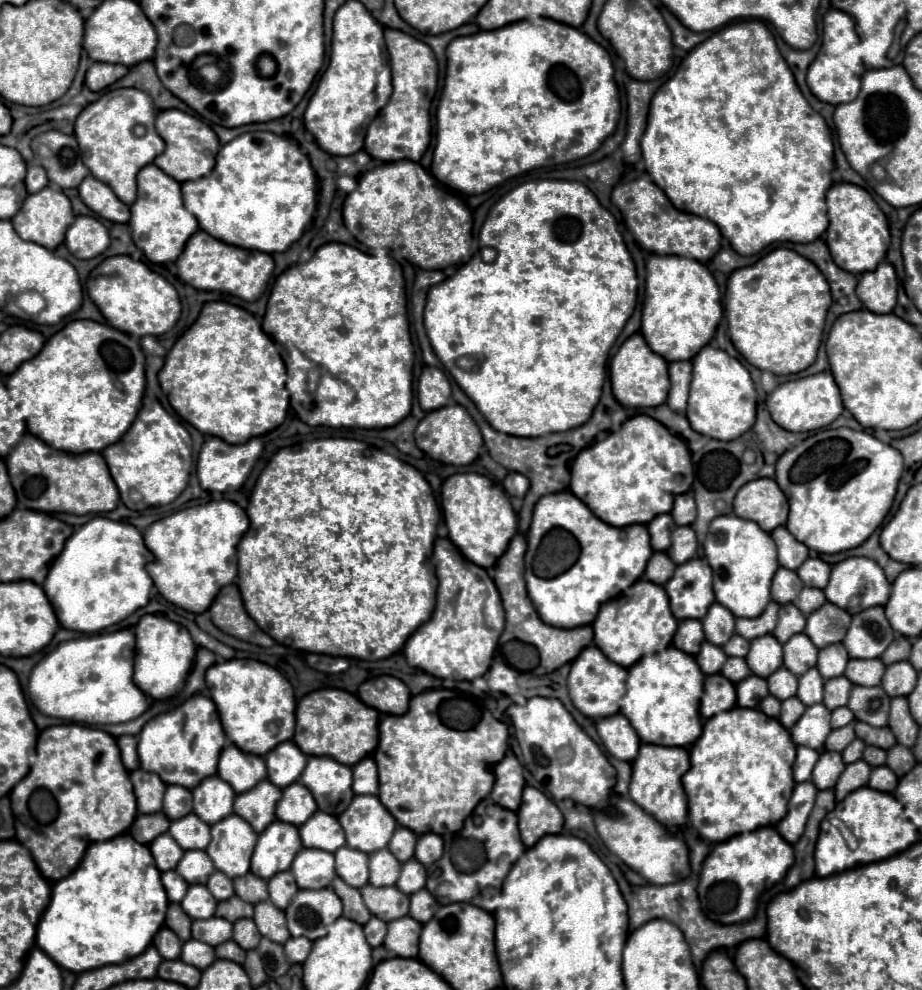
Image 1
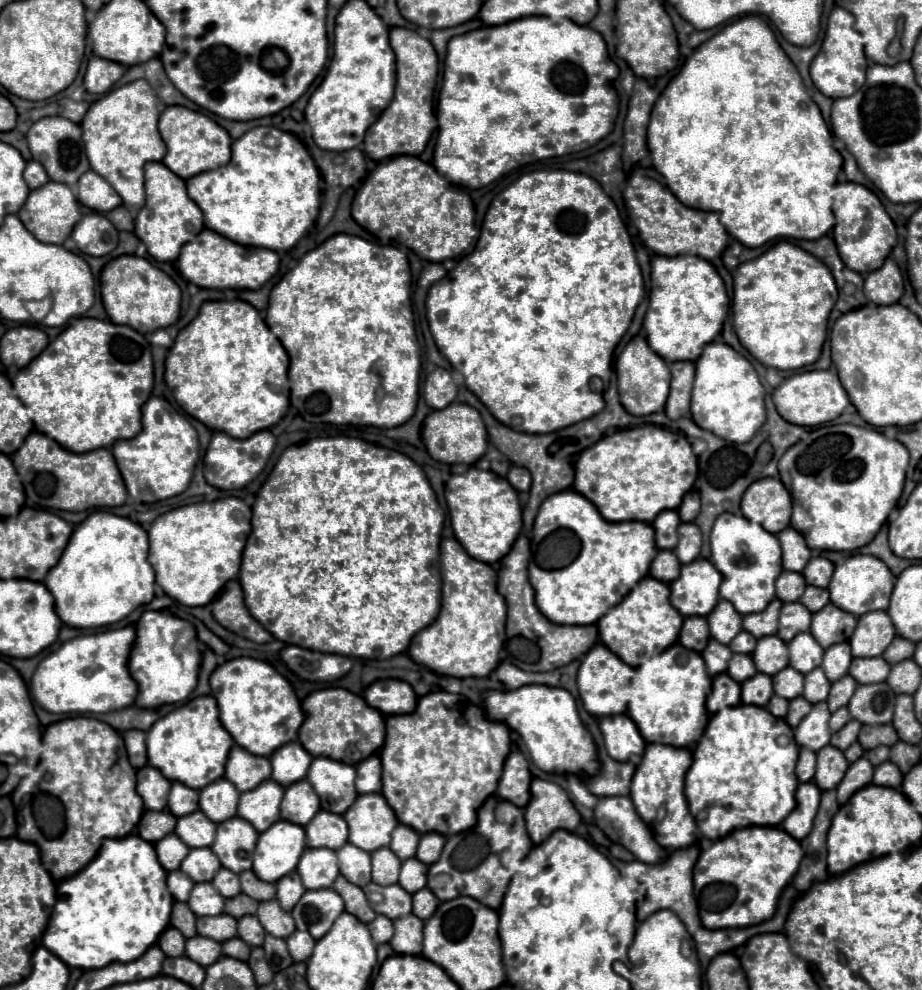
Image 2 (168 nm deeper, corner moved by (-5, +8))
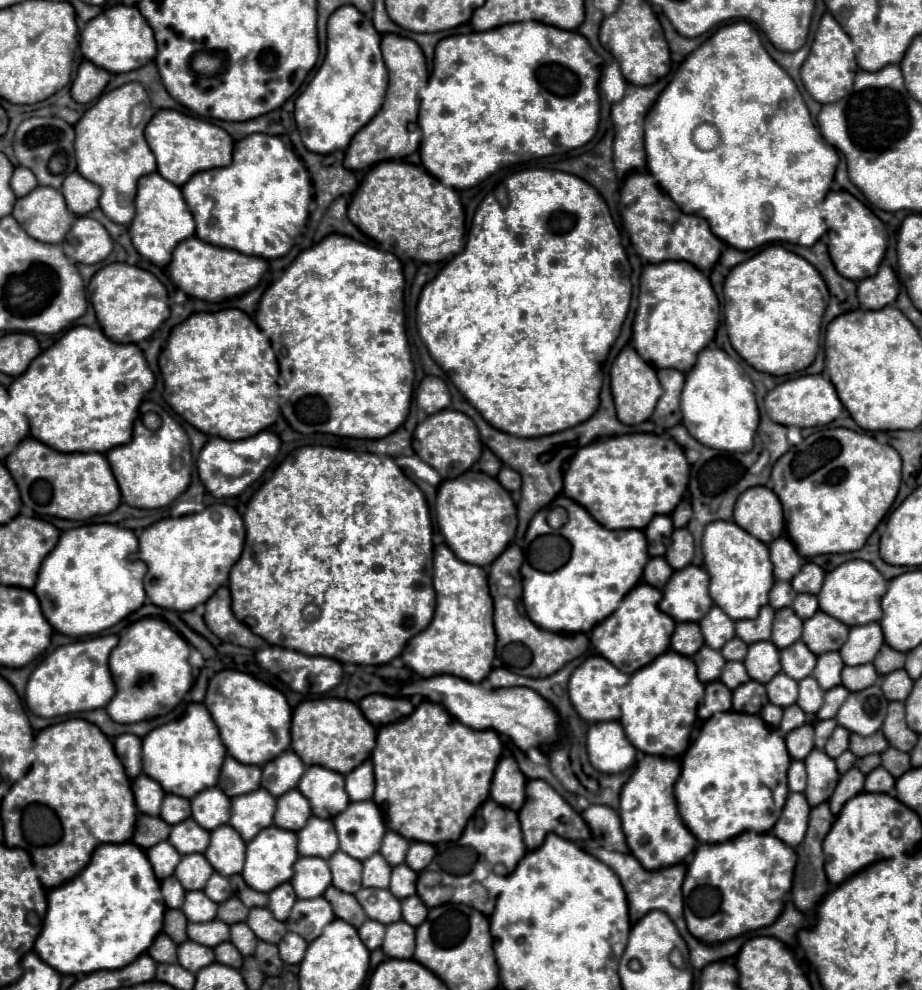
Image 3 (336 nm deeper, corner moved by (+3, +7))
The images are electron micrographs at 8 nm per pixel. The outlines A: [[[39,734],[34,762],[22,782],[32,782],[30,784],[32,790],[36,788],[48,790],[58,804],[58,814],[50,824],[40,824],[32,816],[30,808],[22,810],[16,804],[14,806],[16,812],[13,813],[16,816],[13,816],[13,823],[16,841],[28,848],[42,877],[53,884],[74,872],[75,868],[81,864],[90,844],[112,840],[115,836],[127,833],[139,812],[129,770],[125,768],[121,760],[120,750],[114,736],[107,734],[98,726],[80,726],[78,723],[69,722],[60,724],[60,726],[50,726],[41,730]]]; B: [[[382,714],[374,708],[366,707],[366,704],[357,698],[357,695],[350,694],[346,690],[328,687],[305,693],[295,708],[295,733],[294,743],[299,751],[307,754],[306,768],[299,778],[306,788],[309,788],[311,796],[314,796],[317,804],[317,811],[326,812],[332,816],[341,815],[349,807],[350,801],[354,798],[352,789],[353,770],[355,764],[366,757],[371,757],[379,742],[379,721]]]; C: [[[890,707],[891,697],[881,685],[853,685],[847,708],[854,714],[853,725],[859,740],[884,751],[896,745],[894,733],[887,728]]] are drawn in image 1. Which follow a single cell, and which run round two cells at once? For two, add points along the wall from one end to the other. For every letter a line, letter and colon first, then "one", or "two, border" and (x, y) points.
A: one
B: two, border (307, 757), (309, 755), (327, 755), (351, 767)
C: two, border (855, 721), (859, 720), (876, 727), (886, 727)

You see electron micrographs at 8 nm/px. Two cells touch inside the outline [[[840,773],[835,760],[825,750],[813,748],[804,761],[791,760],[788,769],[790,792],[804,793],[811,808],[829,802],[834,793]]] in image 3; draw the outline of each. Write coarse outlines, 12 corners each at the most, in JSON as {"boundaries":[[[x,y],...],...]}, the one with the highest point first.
{"boundaries":[[[813,748],[804,765],[811,808],[829,802],[840,778],[835,760]],[[791,760],[790,792],[804,793],[807,773],[804,761]]]}

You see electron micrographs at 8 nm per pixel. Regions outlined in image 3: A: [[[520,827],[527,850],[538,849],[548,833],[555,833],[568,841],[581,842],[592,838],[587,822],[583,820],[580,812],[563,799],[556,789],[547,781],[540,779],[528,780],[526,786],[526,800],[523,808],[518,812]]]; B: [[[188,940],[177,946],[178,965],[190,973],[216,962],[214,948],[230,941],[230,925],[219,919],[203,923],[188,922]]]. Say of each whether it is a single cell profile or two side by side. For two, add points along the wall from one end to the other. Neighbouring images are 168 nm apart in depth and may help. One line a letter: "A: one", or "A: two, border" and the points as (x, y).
A: one
B: two, border (188, 940), (194, 940), (213, 948)

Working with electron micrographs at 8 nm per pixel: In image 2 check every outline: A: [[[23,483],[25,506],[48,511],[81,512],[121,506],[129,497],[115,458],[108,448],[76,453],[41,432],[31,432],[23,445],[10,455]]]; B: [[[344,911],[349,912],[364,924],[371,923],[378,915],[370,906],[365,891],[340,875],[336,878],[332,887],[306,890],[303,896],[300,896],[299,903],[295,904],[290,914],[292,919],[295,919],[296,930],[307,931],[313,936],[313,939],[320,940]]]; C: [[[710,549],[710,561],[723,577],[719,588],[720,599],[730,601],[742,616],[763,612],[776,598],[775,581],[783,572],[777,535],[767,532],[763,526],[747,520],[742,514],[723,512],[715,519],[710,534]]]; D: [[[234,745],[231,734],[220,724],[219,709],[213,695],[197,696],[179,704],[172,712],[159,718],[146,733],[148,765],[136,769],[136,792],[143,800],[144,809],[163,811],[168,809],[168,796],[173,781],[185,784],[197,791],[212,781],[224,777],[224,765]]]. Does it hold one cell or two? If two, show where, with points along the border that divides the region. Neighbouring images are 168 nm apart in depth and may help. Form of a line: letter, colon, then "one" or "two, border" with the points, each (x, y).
A: one
B: two, border (332, 886), (342, 898), (344, 910)
C: one
D: two, border (148, 765), (156, 767), (171, 783)

